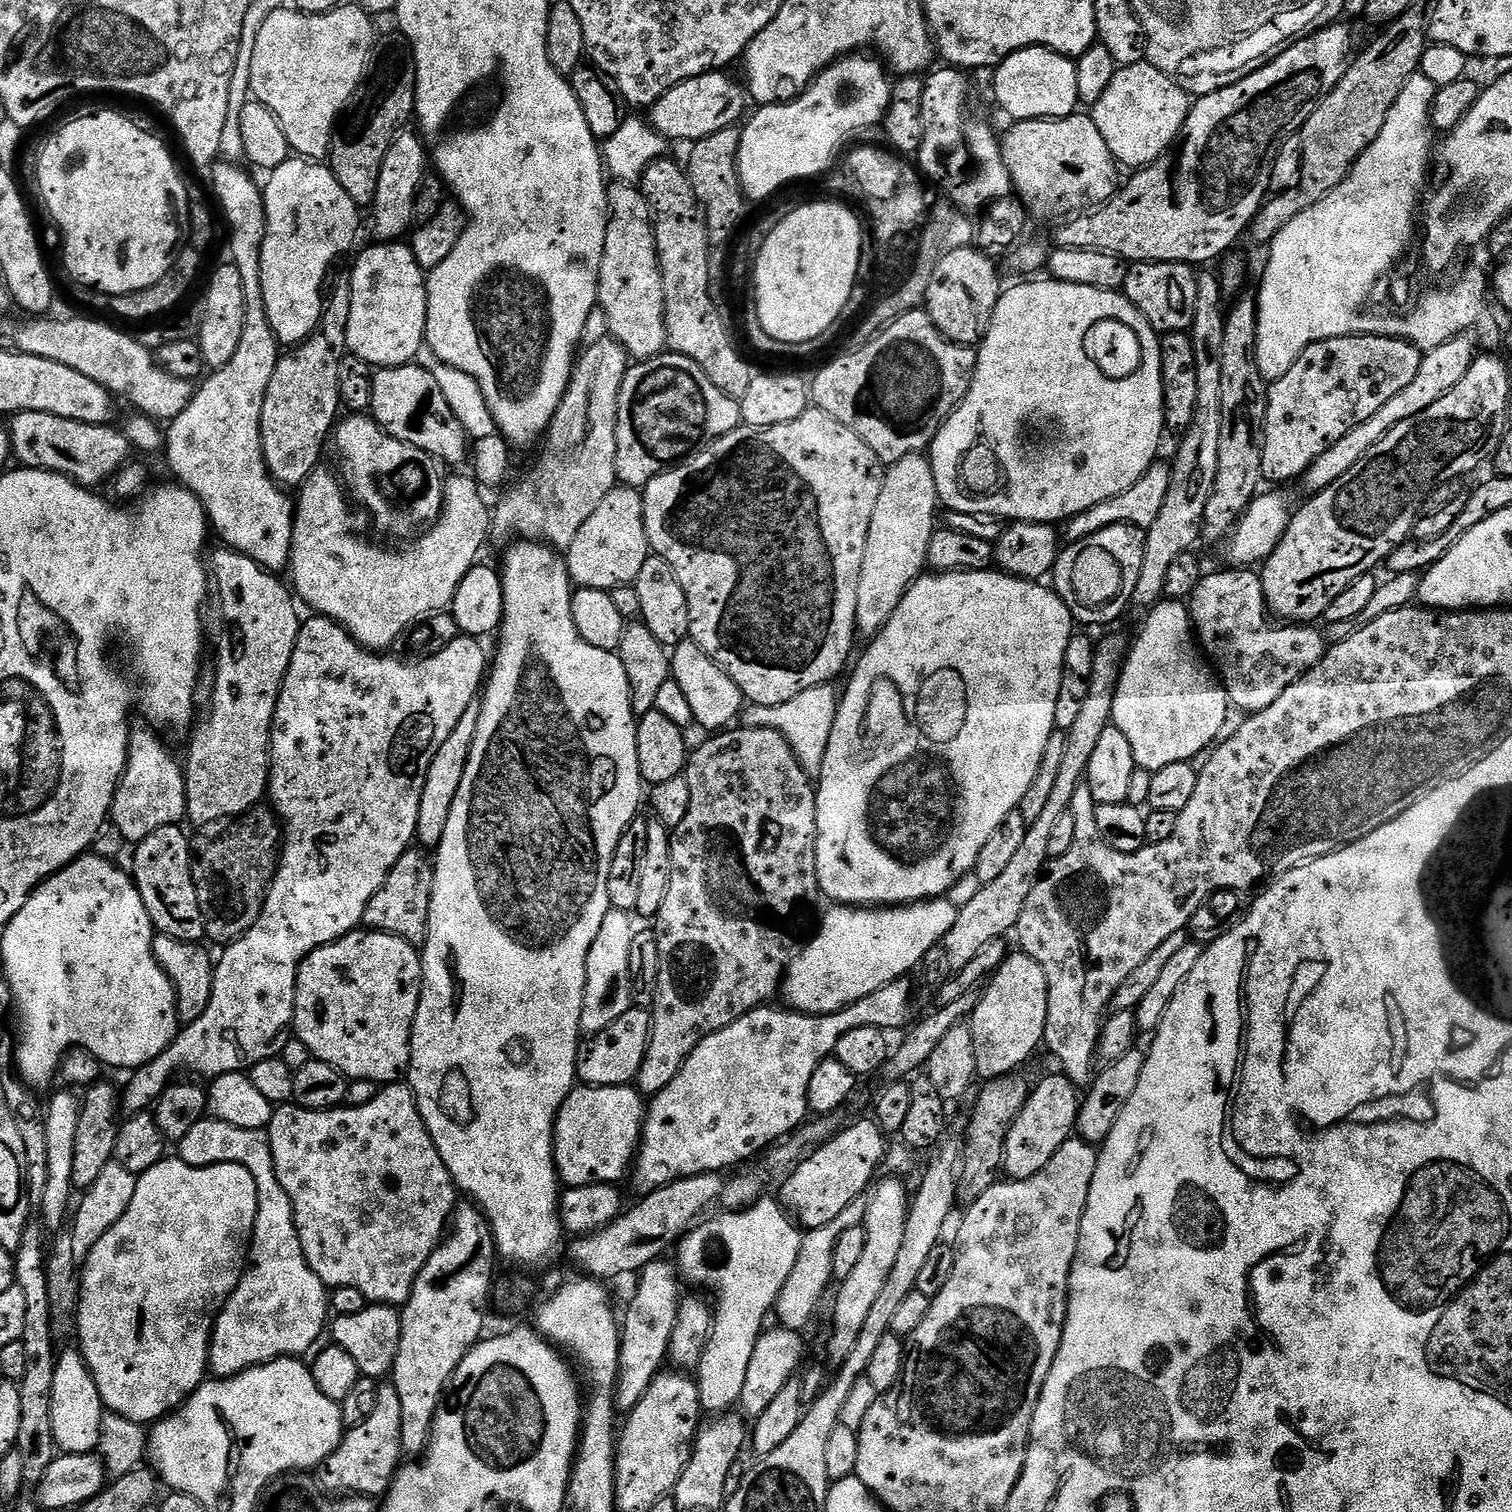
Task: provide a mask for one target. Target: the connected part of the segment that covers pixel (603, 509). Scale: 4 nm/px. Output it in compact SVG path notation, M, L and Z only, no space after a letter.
M621 487L602 498L594 514L582 522L578 534L574 534L566 549L568 573L577 589L592 588L608 592L623 584L635 585L650 555L648 531L644 525L646 500L640 496L643 495L635 488Z

